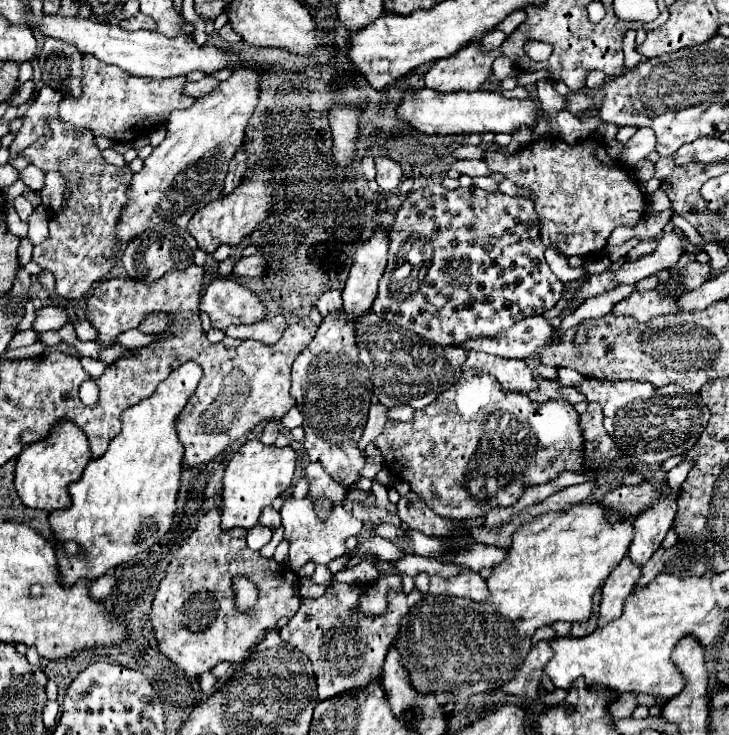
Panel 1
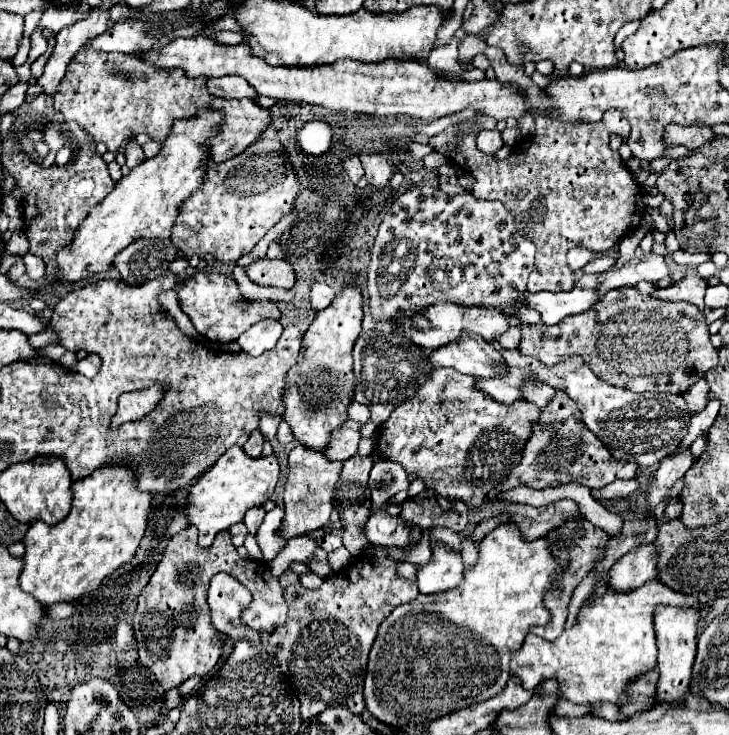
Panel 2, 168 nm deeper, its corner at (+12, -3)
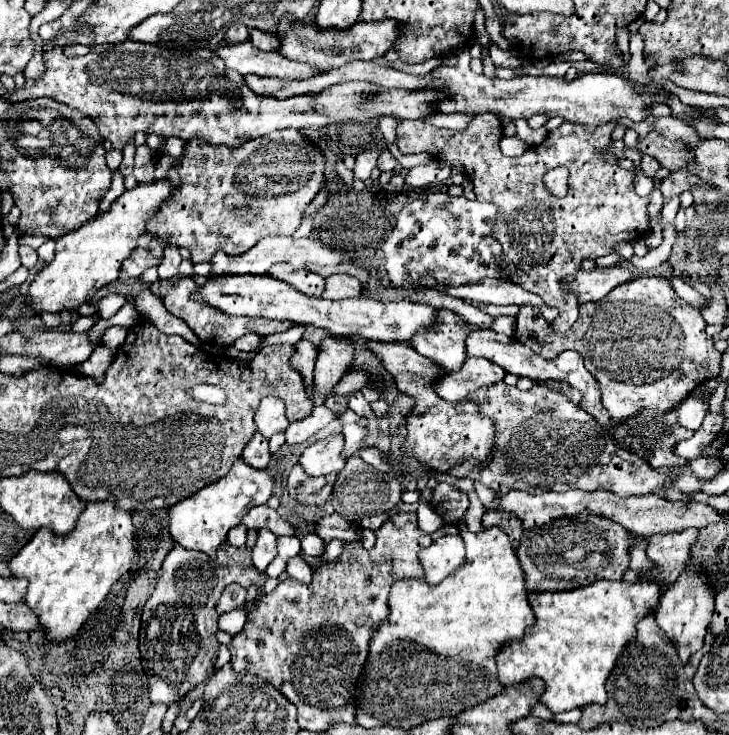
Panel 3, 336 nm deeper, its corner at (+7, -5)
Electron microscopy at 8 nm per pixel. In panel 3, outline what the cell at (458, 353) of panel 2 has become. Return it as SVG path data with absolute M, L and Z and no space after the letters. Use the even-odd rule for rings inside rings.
M441 309L437 329L417 333L417 337L413 337L413 349L431 361L437 361L447 371L459 371L467 359L465 339L469 333L469 323L465 323L457 313Z

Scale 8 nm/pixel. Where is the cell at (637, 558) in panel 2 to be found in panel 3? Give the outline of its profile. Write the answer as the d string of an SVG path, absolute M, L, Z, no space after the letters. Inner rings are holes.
M685 529L681 533L651 535L647 557L655 563L655 569L641 571L641 575L655 579L663 589L673 585L689 561L689 545L693 545L697 533L697 529Z

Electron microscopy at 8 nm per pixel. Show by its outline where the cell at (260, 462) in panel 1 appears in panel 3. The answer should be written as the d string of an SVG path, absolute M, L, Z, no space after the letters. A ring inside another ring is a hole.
M241 457L233 463L229 473L221 477L217 483L207 485L205 489L197 491L189 499L183 499L181 503L173 505L169 511L169 531L177 543L181 543L187 549L203 551L209 557L215 557L217 547L225 541L227 531L241 523L243 515L257 507L265 505L269 497L273 495L275 479L267 469L255 469L249 467Z

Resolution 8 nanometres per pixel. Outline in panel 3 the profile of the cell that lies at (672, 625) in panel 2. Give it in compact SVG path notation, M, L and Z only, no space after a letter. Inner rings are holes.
M689 563L681 573L681 577L677 577L677 581L669 589L665 589L655 609L657 625L669 637L671 645L677 649L677 655L683 665L687 665L689 657L703 647L703 637L707 633L709 621L713 615L713 593L709 593L709 589L701 585L701 577L697 577L697 573L689 573L687 569L689 569Z

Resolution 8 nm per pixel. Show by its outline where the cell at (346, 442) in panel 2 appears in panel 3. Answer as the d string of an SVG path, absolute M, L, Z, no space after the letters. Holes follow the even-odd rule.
M333 433L309 445L299 459L305 473L311 473L313 477L327 475L327 473L339 473L345 467L345 457L341 455L343 443L345 443L343 433Z

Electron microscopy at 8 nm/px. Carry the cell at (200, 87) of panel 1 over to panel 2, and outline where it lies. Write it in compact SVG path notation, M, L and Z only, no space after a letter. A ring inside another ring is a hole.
M224 76L218 77L218 79L210 79L208 81L208 91L212 91L212 95L216 97L224 97L224 99L242 99L242 97L248 97L248 99L258 99L258 93L256 89L238 76Z

